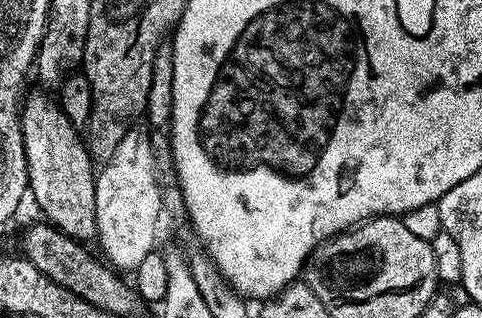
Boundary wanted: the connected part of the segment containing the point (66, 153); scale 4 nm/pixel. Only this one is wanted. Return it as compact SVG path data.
M31 94L21 108L21 131L29 169L28 193L52 225L78 242L88 243L97 237L94 159L82 135L81 138L77 135L80 134L78 127L67 120L60 105L45 94Z

